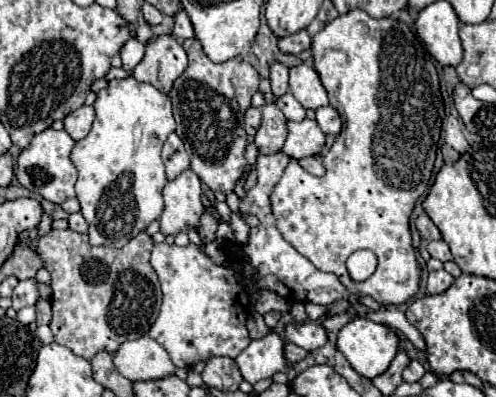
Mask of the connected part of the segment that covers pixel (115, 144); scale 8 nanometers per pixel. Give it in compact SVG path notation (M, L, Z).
M134 77L110 81L106 89L98 91L94 109L96 109L96 119L90 133L82 141L78 141L76 147L72 149L72 161L78 169L76 199L80 203L80 213L88 221L90 243L120 249L162 215L164 209L162 189L168 183L168 179L164 175L160 149L168 133L172 133L176 125L168 95L160 93L156 87L148 83L138 83Z

